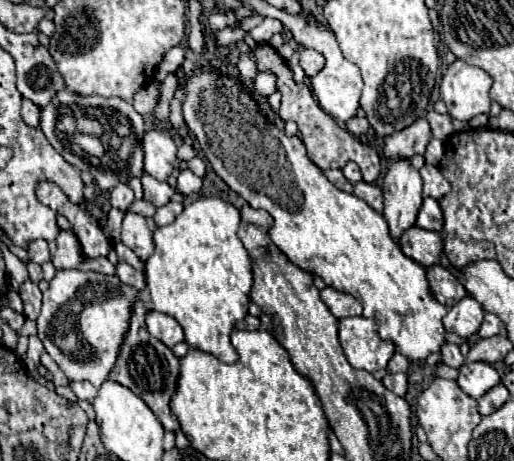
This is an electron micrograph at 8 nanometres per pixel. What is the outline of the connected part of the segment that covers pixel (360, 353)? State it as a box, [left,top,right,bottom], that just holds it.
[338,318,394,372]

